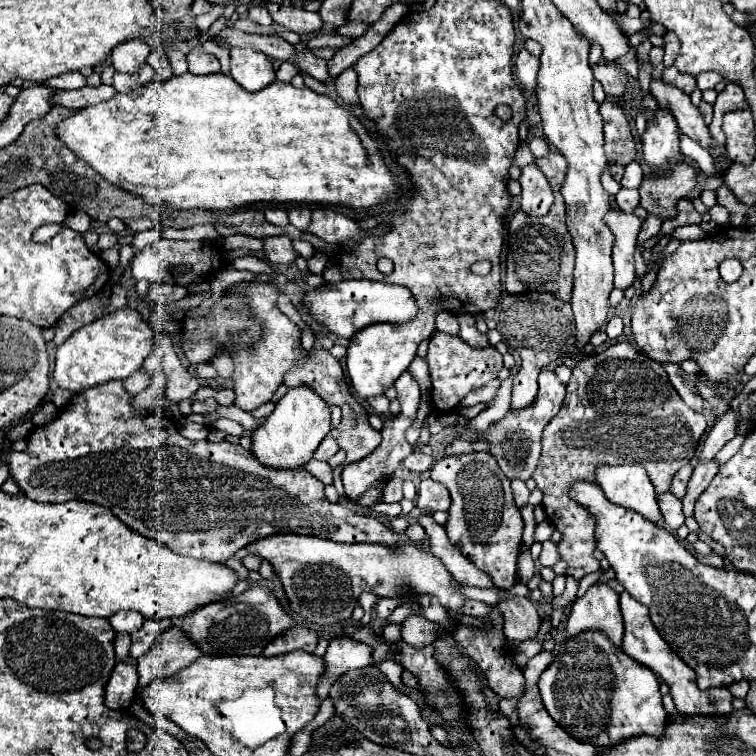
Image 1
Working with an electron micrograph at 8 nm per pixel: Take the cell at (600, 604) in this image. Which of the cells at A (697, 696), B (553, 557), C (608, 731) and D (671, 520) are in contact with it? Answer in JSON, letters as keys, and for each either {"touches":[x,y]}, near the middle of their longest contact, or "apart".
{"A":{"touches":[622,620]},"B":"apart","C":{"touches":[596,632]},"D":"apart"}

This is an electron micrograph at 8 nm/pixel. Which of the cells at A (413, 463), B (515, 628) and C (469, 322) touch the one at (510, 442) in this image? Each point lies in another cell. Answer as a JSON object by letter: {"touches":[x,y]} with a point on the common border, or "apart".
{"A":"apart","B":"apart","C":"apart"}

